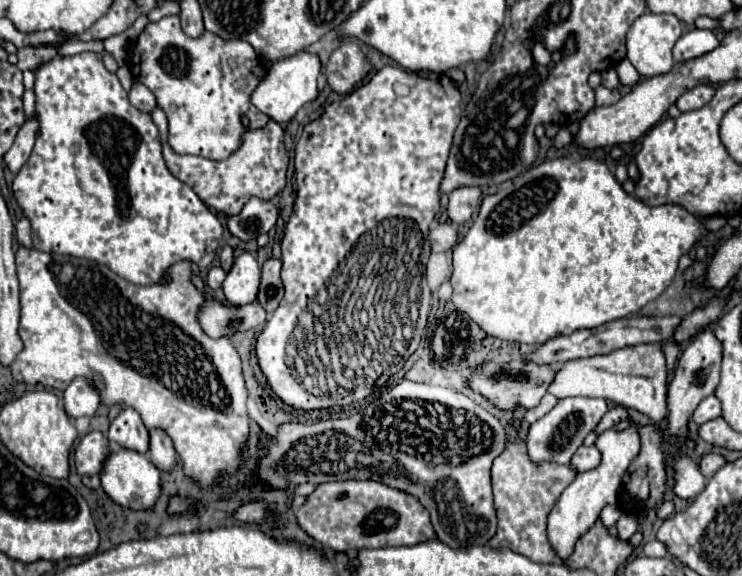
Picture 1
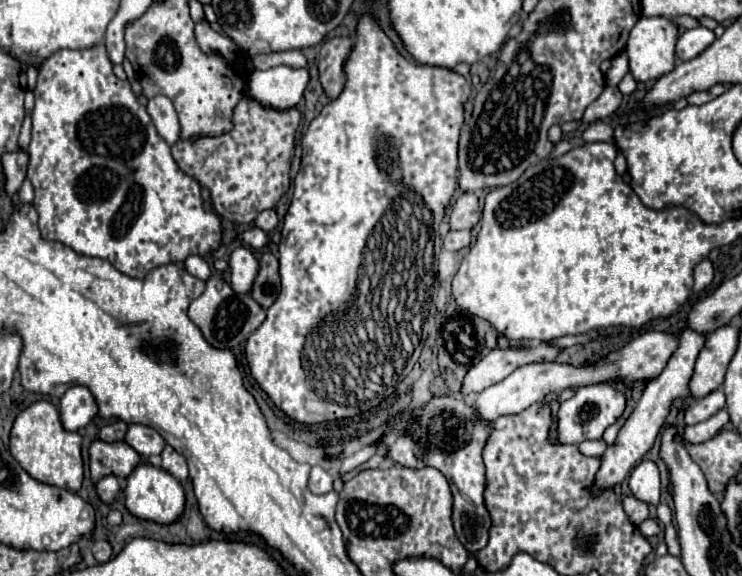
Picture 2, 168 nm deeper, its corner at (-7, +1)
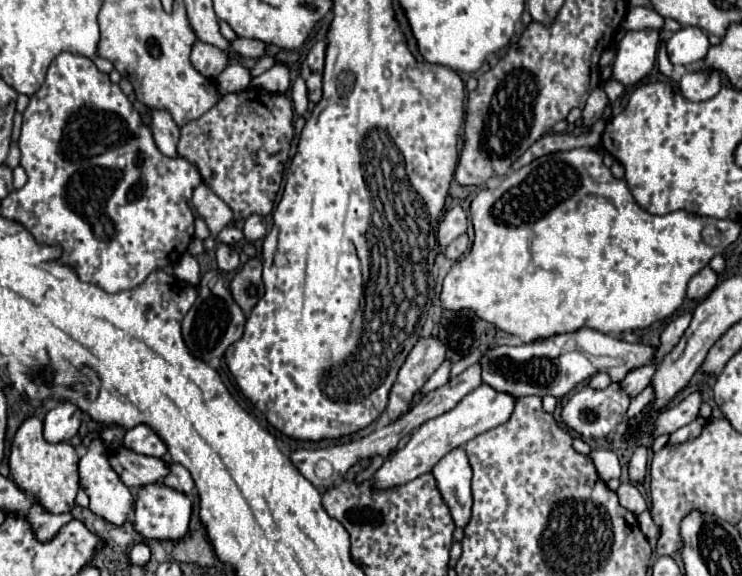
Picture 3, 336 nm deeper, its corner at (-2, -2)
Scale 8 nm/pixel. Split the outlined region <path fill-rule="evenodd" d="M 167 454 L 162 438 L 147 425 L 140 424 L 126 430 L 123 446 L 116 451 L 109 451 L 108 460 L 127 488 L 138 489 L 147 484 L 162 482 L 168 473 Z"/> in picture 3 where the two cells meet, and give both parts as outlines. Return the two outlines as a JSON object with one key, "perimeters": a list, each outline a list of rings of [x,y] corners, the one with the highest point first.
{"perimeters":[[[[140,424],[126,430],[123,445],[126,449],[141,455],[167,459],[168,451],[165,443],[147,425]]],[[[124,445],[116,451],[109,451],[108,460],[127,488],[138,489],[162,482],[168,473],[167,459],[141,455],[126,449]]]]}

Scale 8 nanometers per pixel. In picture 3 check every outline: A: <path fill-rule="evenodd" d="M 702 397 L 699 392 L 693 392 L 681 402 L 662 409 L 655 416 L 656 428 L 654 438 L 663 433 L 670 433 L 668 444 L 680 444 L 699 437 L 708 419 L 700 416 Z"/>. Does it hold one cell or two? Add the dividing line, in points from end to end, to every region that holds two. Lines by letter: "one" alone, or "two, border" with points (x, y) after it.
A: two, border (700, 416), (685, 424), (670, 433)

